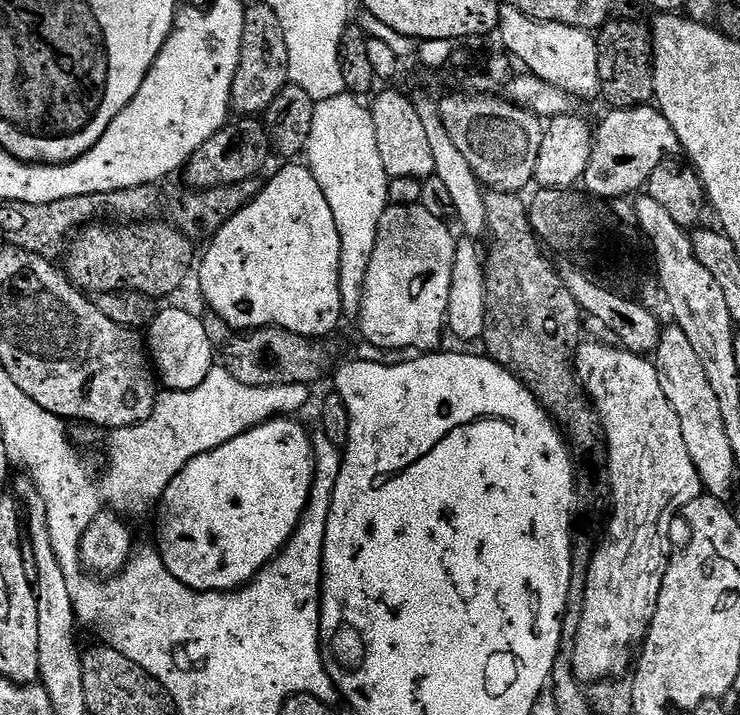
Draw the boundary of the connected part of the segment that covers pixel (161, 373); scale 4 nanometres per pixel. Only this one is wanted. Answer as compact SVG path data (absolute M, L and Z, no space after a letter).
M161 307L157 311L146 329L146 348L159 383L173 392L185 392L194 390L194 386L202 386L206 374L210 374L214 366L214 349L203 319L184 308Z

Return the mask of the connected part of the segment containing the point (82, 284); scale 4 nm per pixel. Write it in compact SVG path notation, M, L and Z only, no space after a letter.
M97 222L91 226L85 227L71 241L70 247L66 252L66 261L68 260L68 268L66 267L66 275L81 292L85 294L99 294L102 292L118 292L125 288L129 292L140 292L143 296L150 296L159 298L159 296L168 296L171 292L176 292L184 284L184 279L188 276L188 271L193 271L194 260L192 264L192 248L194 248L193 241L187 240L185 236L171 224L167 222L141 222L139 224L130 224L127 226L105 226L103 223Z

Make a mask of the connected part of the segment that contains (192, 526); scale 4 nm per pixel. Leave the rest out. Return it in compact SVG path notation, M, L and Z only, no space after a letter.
M299 419L267 420L265 424L260 424L257 428L238 434L238 438L194 458L172 479L170 486L166 486L162 498L158 501L158 507L155 509L155 512L157 511L156 540L160 543L158 551L166 570L170 570L170 574L174 574L174 578L178 578L180 584L190 586L196 592L230 592L234 588L243 588L284 549L306 510L308 499L312 496L312 482L316 479L316 457L312 454L312 436L296 420Z

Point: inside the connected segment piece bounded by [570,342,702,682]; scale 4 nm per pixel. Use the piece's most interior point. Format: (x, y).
(650, 470)

